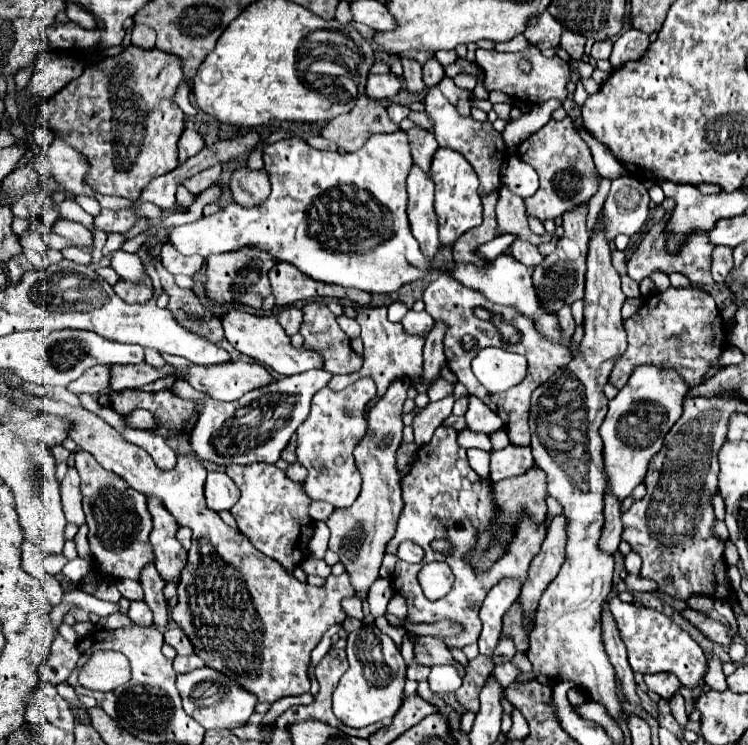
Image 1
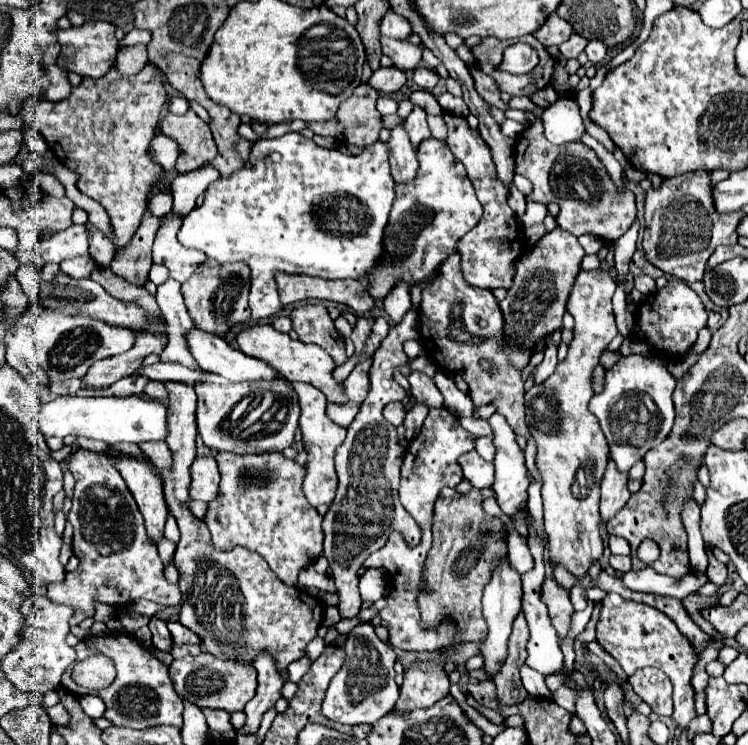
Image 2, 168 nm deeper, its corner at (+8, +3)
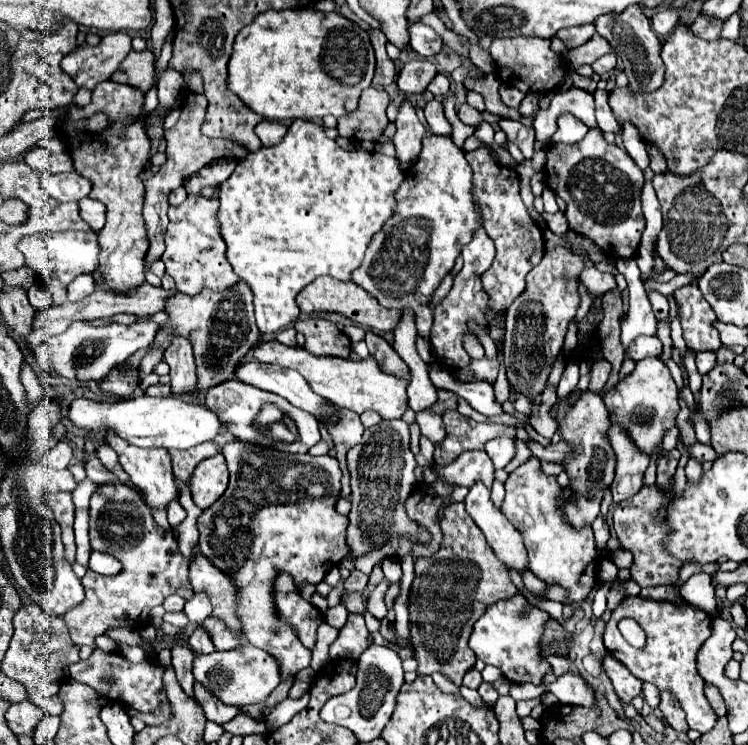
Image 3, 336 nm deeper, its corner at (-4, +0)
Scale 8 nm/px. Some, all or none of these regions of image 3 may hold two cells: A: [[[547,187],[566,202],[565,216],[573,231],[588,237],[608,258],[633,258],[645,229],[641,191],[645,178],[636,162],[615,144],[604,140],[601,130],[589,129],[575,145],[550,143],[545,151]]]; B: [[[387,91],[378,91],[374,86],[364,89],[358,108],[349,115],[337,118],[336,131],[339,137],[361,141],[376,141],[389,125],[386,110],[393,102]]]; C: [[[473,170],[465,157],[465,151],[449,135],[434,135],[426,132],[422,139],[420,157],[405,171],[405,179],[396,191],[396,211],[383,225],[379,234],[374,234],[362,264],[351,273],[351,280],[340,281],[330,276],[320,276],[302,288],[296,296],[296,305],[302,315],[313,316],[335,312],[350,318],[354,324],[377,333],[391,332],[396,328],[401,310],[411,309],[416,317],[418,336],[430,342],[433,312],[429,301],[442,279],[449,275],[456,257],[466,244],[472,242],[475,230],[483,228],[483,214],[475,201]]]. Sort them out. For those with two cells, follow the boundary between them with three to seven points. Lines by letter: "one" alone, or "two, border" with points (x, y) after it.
A: one
B: one
C: two, border (351, 280), (367, 290), (384, 307), (400, 310)

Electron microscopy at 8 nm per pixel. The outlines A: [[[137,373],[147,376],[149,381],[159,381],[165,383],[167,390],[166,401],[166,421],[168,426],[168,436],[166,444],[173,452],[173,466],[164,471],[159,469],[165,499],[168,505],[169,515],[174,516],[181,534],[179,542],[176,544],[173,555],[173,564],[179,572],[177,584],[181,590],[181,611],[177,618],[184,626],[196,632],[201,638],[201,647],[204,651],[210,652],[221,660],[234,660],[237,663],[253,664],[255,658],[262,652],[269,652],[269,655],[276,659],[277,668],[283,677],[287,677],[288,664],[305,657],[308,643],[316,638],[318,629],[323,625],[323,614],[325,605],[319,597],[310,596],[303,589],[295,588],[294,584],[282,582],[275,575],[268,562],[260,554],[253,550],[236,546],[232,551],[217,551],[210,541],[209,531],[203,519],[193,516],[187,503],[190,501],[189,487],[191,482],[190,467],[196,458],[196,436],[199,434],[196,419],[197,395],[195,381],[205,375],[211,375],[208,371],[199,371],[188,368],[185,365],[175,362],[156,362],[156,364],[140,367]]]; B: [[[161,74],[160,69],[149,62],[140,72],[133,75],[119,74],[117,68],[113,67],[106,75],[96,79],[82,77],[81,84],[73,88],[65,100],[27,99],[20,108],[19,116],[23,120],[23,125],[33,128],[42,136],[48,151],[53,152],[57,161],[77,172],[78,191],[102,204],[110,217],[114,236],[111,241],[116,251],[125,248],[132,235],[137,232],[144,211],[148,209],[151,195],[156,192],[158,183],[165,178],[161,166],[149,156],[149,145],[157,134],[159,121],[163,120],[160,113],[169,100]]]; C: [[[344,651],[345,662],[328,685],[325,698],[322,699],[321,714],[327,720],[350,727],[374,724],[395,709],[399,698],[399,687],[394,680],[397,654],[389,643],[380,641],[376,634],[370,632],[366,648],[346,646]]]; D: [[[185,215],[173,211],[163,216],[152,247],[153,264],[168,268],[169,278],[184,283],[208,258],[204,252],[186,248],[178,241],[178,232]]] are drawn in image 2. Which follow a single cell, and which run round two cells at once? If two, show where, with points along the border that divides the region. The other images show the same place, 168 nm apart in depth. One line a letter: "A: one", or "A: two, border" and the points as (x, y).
A: two, border (164, 382), (167, 380), (181, 381), (188, 383), (192, 387)
B: one
C: one
D: one

